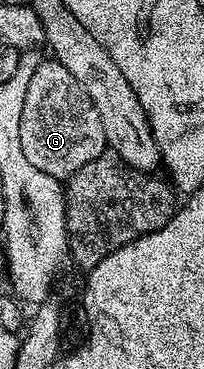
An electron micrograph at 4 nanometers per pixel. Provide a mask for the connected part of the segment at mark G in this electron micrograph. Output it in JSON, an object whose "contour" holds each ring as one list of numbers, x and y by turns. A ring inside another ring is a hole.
{"contour":[[47,57,44,63,36,65,31,76,26,76,25,105,21,109,21,150,36,169,41,169,41,173,49,173,49,177,60,181,70,180,86,163,102,159,108,150,104,126,93,101,73,73,69,73,65,65,61,65,54,57]]}

